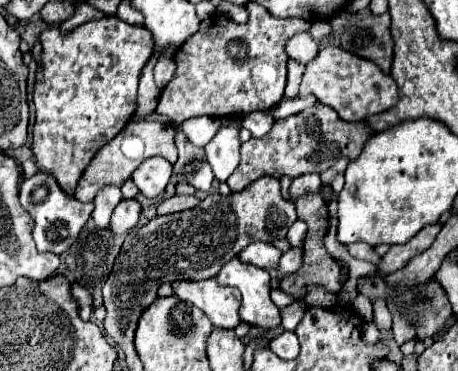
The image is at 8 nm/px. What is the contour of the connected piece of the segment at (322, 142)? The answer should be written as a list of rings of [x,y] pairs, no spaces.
[[[316,104],[304,112],[292,114],[284,120],[276,120],[272,130],[264,136],[264,138],[250,138],[248,142],[244,142],[240,146],[240,154],[242,160],[238,164],[238,168],[232,172],[228,184],[232,192],[240,192],[242,188],[246,188],[248,184],[252,184],[252,180],[258,180],[260,176],[302,176],[308,172],[316,172],[320,174],[322,170],[330,168],[338,158],[348,158],[348,160],[356,160],[356,156],[360,156],[364,144],[356,144],[356,138],[352,138],[352,130],[358,128],[360,130],[360,140],[366,142],[374,130],[362,120],[360,124],[350,124],[344,122],[334,108],[326,108],[326,104]]]

